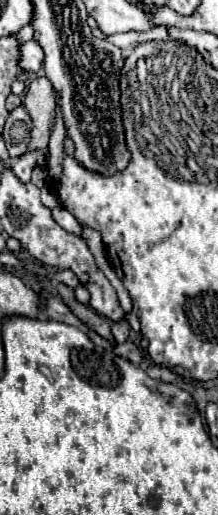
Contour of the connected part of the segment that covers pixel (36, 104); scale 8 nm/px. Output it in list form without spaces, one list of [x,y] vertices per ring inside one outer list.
[[[39,73],[31,81],[25,93],[23,107],[27,109],[31,123],[33,123],[31,133],[29,133],[29,151],[47,149],[47,143],[51,137],[49,129],[55,123],[55,99],[53,99],[51,83],[47,81],[43,73]]]

